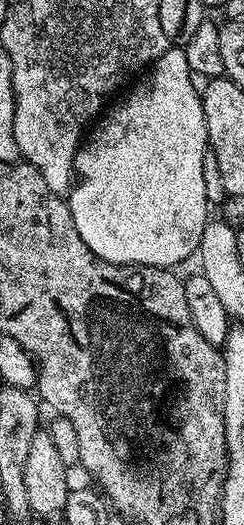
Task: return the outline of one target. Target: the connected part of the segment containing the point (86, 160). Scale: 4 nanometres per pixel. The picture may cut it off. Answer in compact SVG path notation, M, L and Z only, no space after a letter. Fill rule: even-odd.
M168 46L166 53L143 77L115 108L112 106L90 128L84 138L75 155L78 182L69 192L69 206L81 241L85 241L97 257L110 263L171 269L176 266L174 263L183 263L198 252L202 230L209 220L203 172L205 153L209 149L205 113L182 46Z

